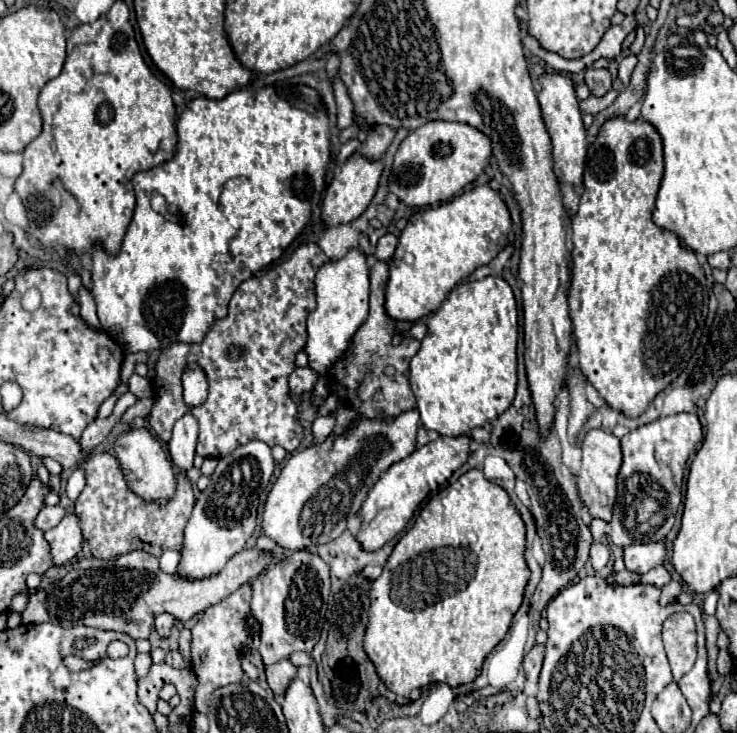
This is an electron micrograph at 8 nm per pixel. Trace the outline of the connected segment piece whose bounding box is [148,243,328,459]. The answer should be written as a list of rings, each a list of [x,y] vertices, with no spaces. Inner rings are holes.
[[[316,243],[300,245],[292,253],[292,257],[286,259],[284,263],[246,279],[234,291],[228,315],[224,319],[218,319],[210,327],[202,343],[174,343],[172,347],[166,349],[166,361],[164,361],[164,351],[162,351],[156,363],[156,379],[152,381],[156,403],[148,415],[152,429],[156,429],[156,435],[162,441],[170,439],[172,425],[184,413],[192,413],[200,425],[198,455],[202,457],[218,459],[218,457],[230,455],[238,445],[244,445],[254,439],[260,439],[268,443],[270,447],[280,445],[290,453],[298,449],[302,441],[302,425],[296,419],[296,403],[290,399],[288,377],[296,369],[296,353],[302,351],[306,345],[306,319],[310,311],[316,307],[314,275],[326,261],[328,257]],[[190,363],[196,363],[206,373],[206,379],[208,379],[208,399],[200,403],[198,407],[188,407],[184,403],[182,373]]]

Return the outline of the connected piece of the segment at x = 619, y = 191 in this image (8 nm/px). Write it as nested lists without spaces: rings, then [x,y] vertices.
[[[614,115],[612,119],[604,121],[604,125],[600,127],[596,141],[588,147],[588,157],[586,157],[586,169],[584,169],[584,193],[580,199],[580,207],[576,217],[572,219],[572,281],[570,281],[570,289],[568,289],[568,305],[570,305],[570,319],[574,325],[574,339],[578,345],[578,353],[580,353],[580,369],[586,375],[588,383],[592,383],[596,387],[596,391],[602,395],[602,399],[622,411],[628,417],[636,417],[640,415],[648,403],[664,389],[670,385],[672,379],[676,379],[680,375],[680,371],[684,369],[684,363],[688,361],[688,355],[692,355],[692,351],[698,347],[700,343],[700,335],[702,335],[702,327],[708,315],[708,291],[706,291],[706,279],[704,279],[704,271],[696,261],[696,255],[690,253],[688,249],[684,249],[678,241],[676,235],[672,235],[670,231],[658,227],[652,221],[652,209],[654,209],[654,201],[662,183],[662,175],[664,175],[664,151],[662,151],[662,137],[656,131],[656,127],[644,119],[636,119],[636,121],[628,121],[622,115]]]

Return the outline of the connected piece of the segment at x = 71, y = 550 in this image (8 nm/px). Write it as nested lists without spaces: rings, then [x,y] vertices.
[[[66,515],[56,527],[48,529],[44,537],[50,543],[54,565],[64,565],[82,553],[84,535],[78,515]]]

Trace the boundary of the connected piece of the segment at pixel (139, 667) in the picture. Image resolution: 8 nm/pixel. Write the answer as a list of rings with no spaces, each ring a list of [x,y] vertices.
[[[138,653],[134,661],[134,667],[138,677],[144,677],[152,665],[150,653]]]

